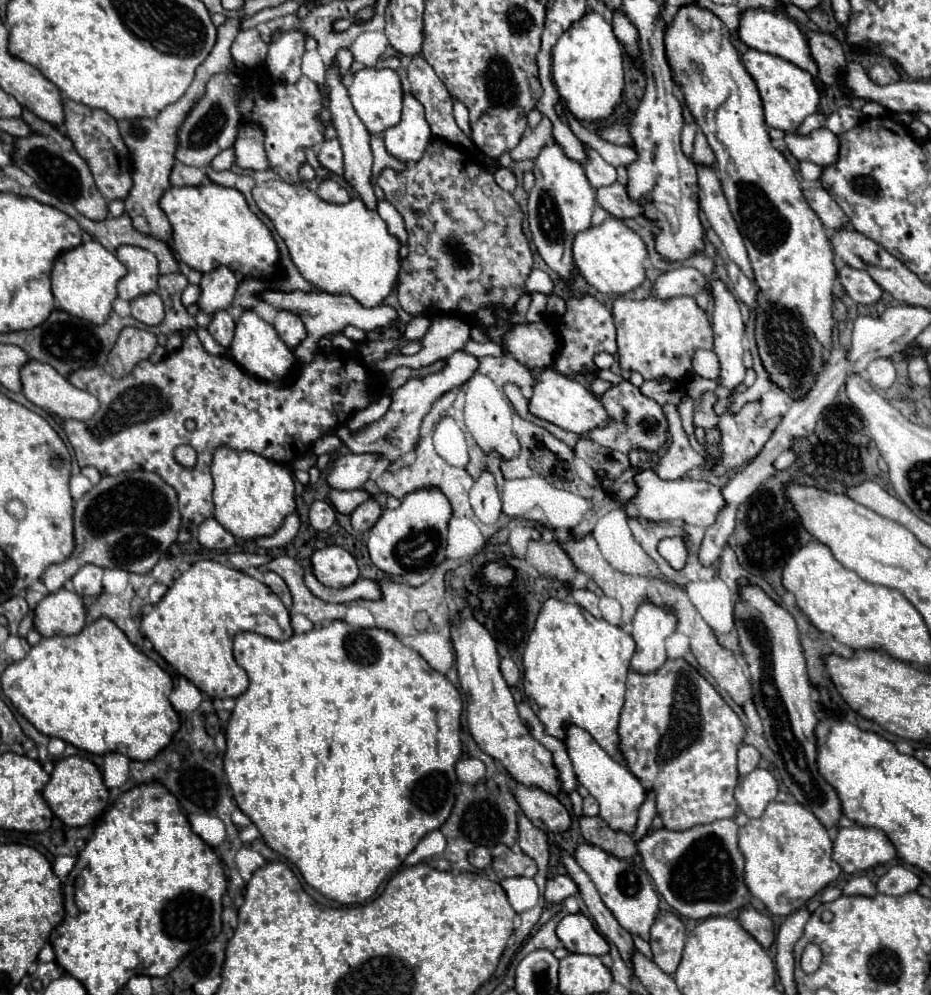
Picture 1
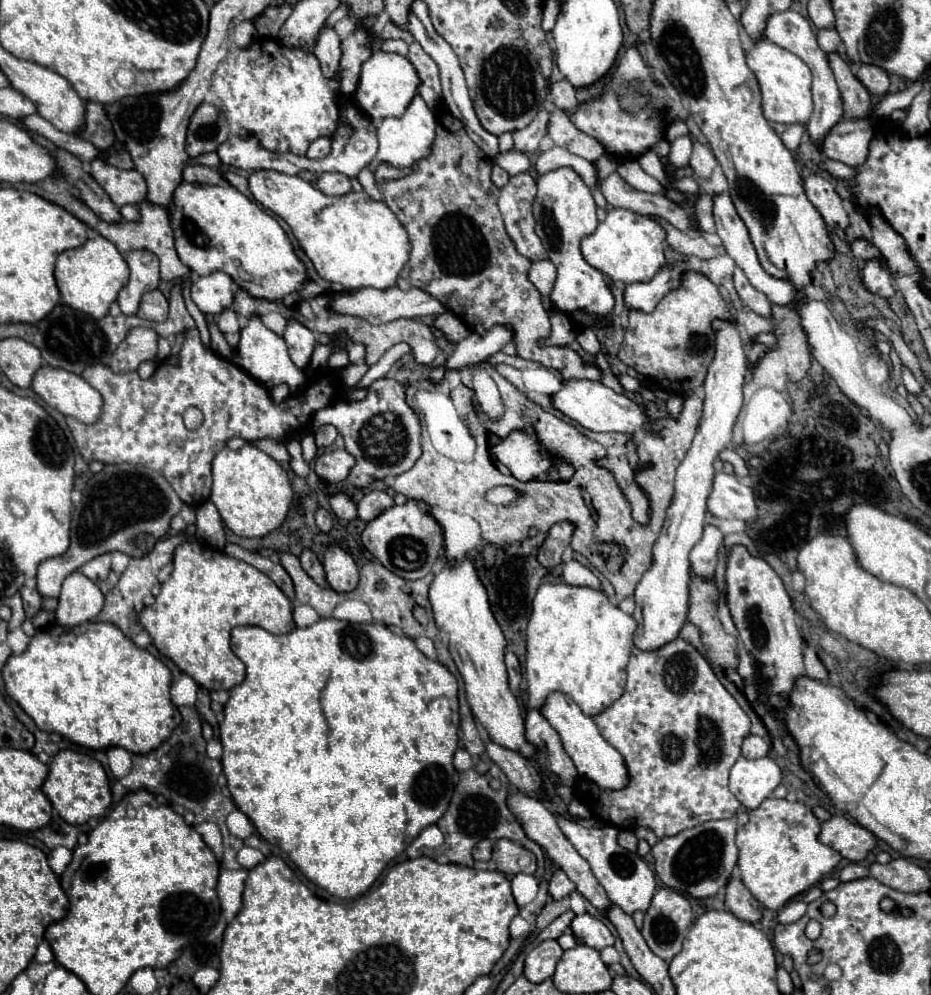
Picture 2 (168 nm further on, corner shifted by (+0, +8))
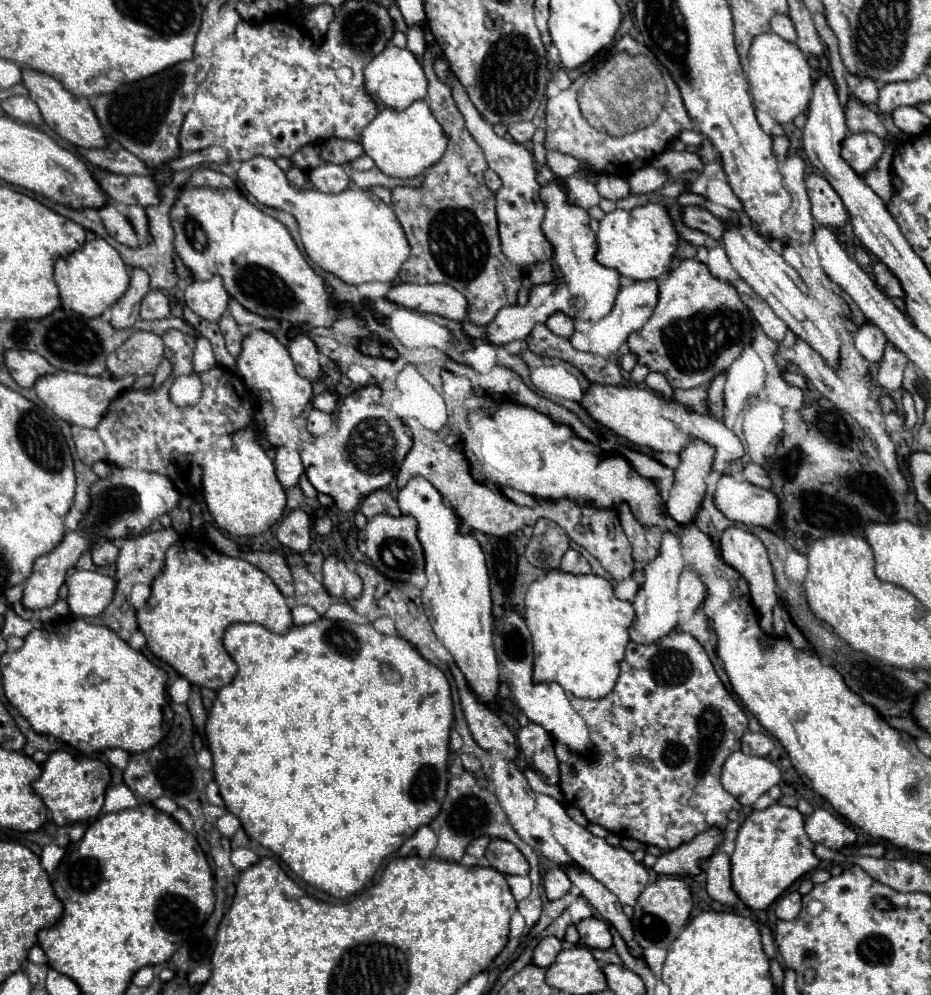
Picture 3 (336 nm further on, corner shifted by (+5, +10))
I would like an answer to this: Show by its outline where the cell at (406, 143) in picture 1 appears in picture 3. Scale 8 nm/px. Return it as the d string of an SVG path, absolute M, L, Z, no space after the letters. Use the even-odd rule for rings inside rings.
M417 100L401 112L383 108L363 130L361 144L365 148L365 154L371 156L371 160L381 172L395 178L411 178L423 174L443 156L447 148L447 136L441 132L441 126L433 118L427 102Z

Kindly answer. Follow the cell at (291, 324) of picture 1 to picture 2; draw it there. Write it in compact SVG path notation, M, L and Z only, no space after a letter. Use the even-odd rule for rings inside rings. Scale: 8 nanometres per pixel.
M290 320L290 322L286 324L286 330L284 330L284 340L286 340L286 344L288 344L292 362L294 362L300 370L304 370L304 368L310 364L310 358L312 358L314 346L316 346L314 334L312 334L306 326L302 326L300 322Z

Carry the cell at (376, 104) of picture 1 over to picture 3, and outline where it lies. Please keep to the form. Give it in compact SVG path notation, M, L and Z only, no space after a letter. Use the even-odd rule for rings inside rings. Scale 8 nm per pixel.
M393 44L385 46L385 50L365 66L363 74L365 74L365 90L379 108L405 110L411 102L427 96L427 78L423 74L423 66L409 50L401 50Z

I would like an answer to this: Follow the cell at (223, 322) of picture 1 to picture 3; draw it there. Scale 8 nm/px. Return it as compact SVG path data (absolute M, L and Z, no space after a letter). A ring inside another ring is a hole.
M225 314L225 316L221 316L221 320L217 324L221 328L221 334L225 338L225 346L227 346L229 354L237 358L239 352L241 352L241 340L243 340L243 334L241 334L237 322L233 320L233 316Z

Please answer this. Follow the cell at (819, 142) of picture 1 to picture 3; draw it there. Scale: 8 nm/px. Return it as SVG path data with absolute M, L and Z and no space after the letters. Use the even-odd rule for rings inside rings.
M873 132L847 134L841 142L841 158L857 172L863 174L875 166L883 154L883 140Z

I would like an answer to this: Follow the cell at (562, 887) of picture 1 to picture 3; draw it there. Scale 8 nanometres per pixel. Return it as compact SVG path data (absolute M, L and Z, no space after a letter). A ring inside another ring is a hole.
M551 868L551 870L545 874L543 884L545 884L545 896L547 896L549 900L561 898L561 896L567 894L569 888L571 888L571 880L569 880L569 876L567 876L561 868Z

